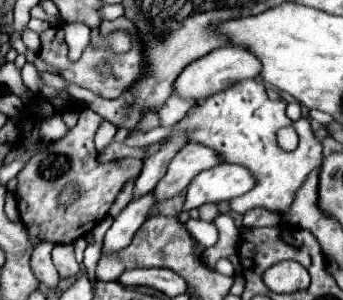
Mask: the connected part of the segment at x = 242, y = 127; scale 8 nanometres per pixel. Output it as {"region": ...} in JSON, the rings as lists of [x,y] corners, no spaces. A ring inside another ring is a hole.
{"region":[[[256,79],[240,81],[206,101],[198,103],[188,111],[188,115],[176,125],[172,135],[190,129],[190,141],[212,147],[228,163],[244,165],[256,175],[256,187],[230,201],[230,207],[236,213],[246,213],[254,207],[264,207],[274,213],[286,213],[290,209],[296,191],[306,181],[306,177],[322,165],[322,143],[314,137],[308,119],[298,119],[296,123],[286,117],[286,101],[272,101],[266,95],[266,89]],[[282,127],[294,127],[300,143],[294,151],[284,151],[276,141],[276,131]]]}

